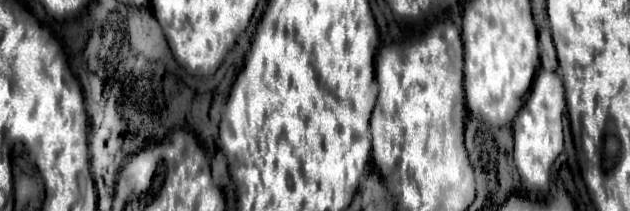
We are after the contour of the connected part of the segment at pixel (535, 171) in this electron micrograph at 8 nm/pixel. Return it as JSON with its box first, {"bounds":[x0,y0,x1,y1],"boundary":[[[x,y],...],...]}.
{"bounds":[514,69,564,195],"boundary":[[[540,69],[538,77],[534,79],[534,85],[528,93],[528,99],[518,113],[518,119],[514,119],[514,165],[526,183],[526,189],[550,195],[550,171],[554,161],[564,149],[564,137],[562,137],[562,111],[564,111],[564,87],[560,77],[554,71]]]}

